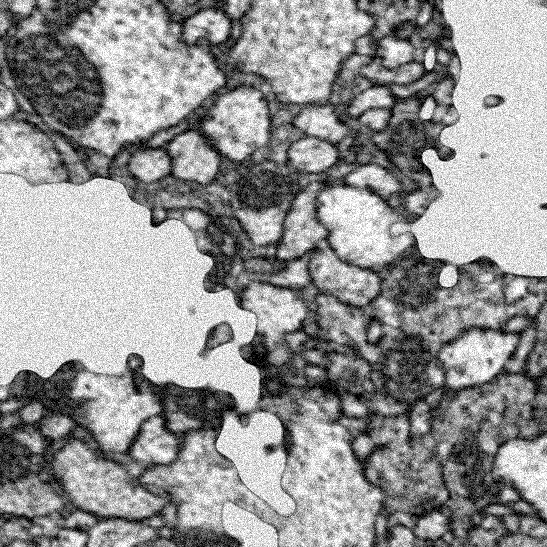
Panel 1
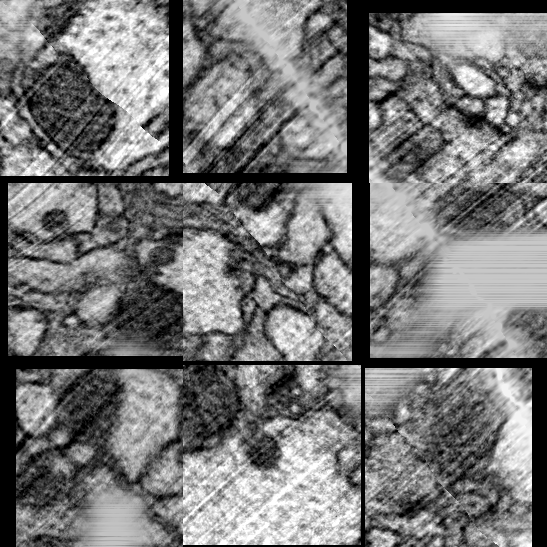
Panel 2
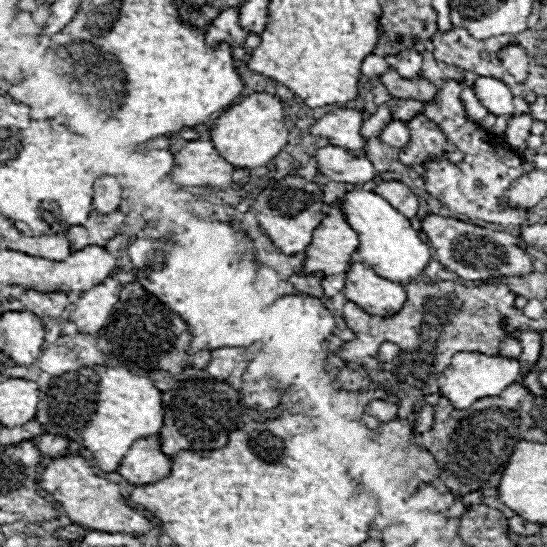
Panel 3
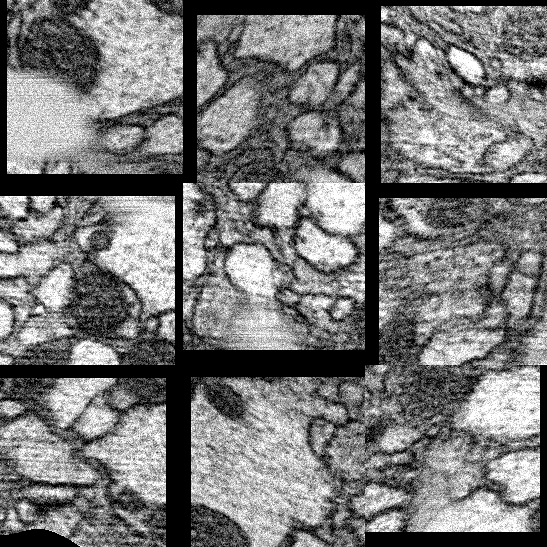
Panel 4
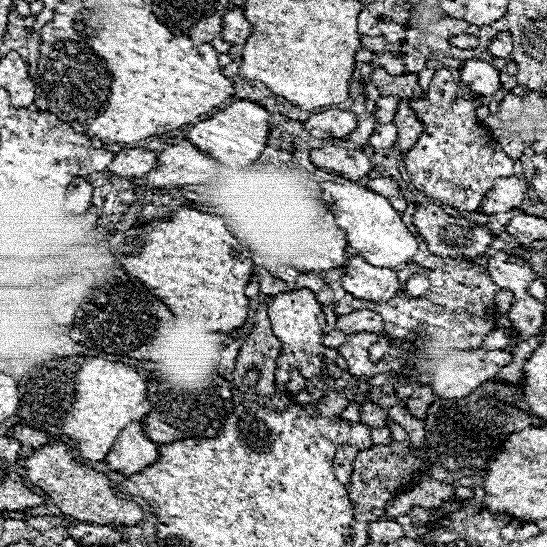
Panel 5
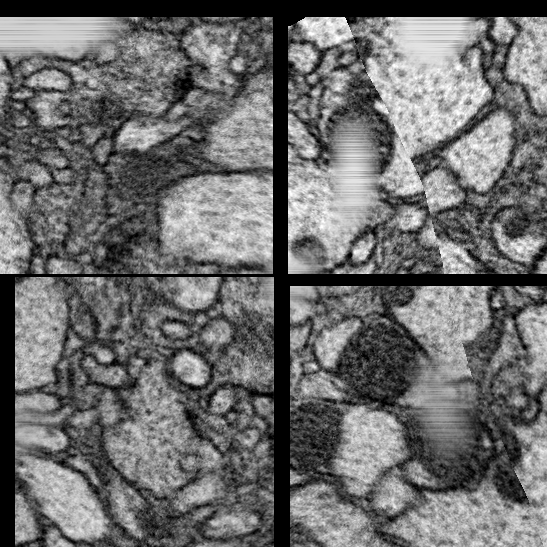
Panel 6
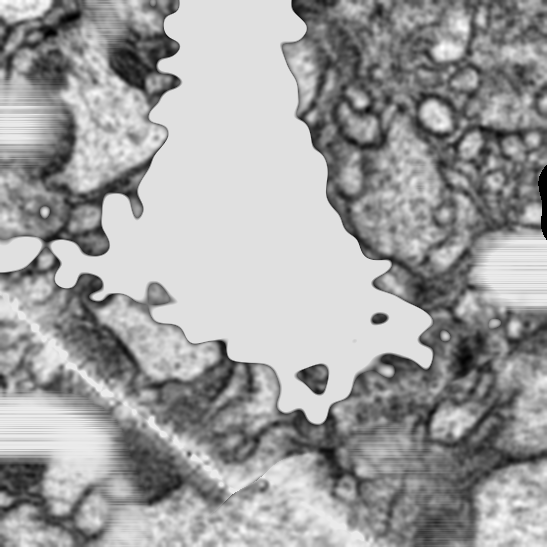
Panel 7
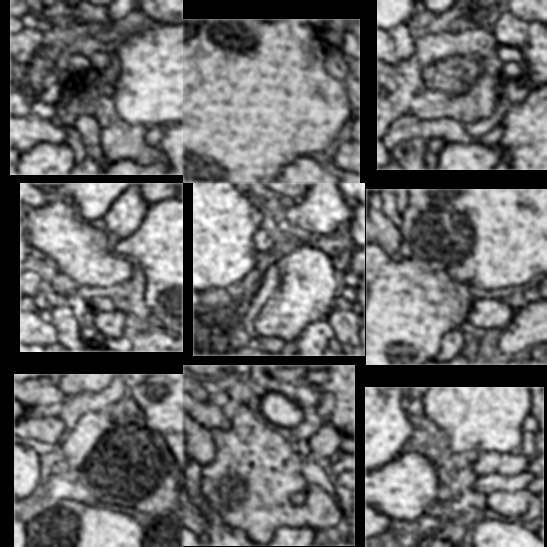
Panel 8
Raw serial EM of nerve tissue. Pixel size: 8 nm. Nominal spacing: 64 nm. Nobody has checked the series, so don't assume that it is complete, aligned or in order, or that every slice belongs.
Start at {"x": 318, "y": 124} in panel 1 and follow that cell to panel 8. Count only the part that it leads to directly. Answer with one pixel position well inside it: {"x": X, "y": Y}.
{"x": 488, "y": 464}

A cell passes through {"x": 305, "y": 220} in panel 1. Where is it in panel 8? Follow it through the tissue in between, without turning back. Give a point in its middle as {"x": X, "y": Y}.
{"x": 323, "y": 210}

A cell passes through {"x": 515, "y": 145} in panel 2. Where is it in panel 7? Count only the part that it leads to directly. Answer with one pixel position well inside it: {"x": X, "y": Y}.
{"x": 442, "y": 258}

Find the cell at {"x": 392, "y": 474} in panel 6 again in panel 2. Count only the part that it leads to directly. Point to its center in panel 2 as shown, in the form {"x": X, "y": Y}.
{"x": 165, "y": 474}

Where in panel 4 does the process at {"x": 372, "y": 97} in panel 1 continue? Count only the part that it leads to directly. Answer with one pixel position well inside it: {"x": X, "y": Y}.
{"x": 347, "y": 82}

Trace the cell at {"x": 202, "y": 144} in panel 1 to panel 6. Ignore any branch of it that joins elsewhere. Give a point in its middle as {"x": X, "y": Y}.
{"x": 436, "y": 190}

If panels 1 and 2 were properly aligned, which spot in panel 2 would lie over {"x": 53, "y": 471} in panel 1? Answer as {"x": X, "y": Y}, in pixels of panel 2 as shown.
{"x": 85, "y": 496}

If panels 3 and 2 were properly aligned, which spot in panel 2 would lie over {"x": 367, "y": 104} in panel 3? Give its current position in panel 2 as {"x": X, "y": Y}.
{"x": 312, "y": 61}

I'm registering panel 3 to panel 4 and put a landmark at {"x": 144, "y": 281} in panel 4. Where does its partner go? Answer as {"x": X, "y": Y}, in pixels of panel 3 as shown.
{"x": 197, "y": 312}

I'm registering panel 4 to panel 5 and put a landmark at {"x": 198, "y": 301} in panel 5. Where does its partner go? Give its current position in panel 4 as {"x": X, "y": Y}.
{"x": 158, "y": 284}

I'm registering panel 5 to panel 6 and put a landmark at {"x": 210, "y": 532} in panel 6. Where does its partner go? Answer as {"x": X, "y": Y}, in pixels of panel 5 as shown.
{"x": 508, "y": 238}

